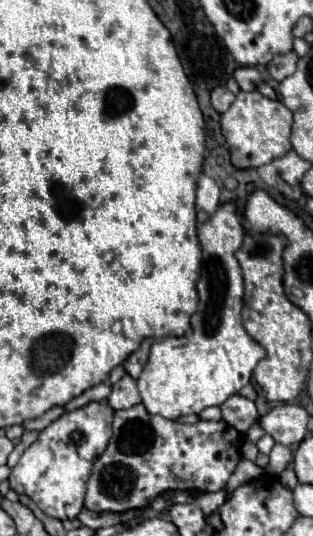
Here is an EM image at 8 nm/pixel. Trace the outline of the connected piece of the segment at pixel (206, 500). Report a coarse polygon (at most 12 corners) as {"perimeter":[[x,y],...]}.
{"perimeter":[[227,487],[199,495],[197,503],[205,517],[221,507]]}

